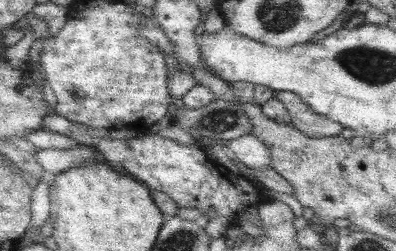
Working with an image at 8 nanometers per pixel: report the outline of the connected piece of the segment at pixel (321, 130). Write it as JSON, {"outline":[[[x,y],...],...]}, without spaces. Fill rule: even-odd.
{"outline":[[[275,91],[274,97],[287,108],[291,116],[291,125],[310,138],[336,136],[343,129],[341,124],[332,122],[310,110],[310,107],[297,94]]]}

